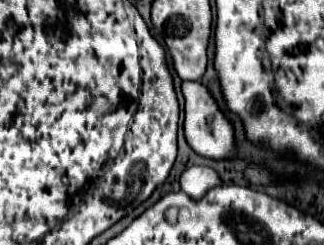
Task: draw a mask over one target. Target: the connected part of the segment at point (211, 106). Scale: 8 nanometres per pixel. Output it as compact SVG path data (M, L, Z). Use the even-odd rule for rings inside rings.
M182 82L182 94L186 100L186 118L184 118L184 134L192 150L200 156L214 158L214 160L232 160L236 154L236 142L234 142L234 126L224 116L224 112L218 108L216 100L208 92L208 88L202 82Z

